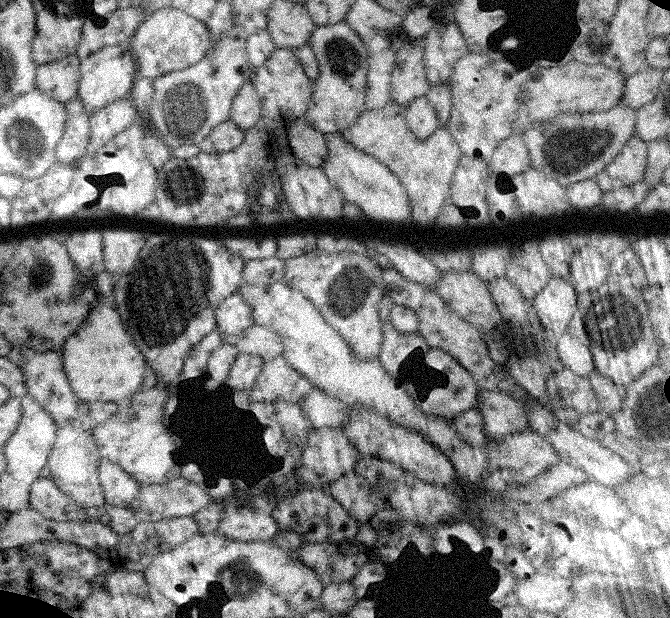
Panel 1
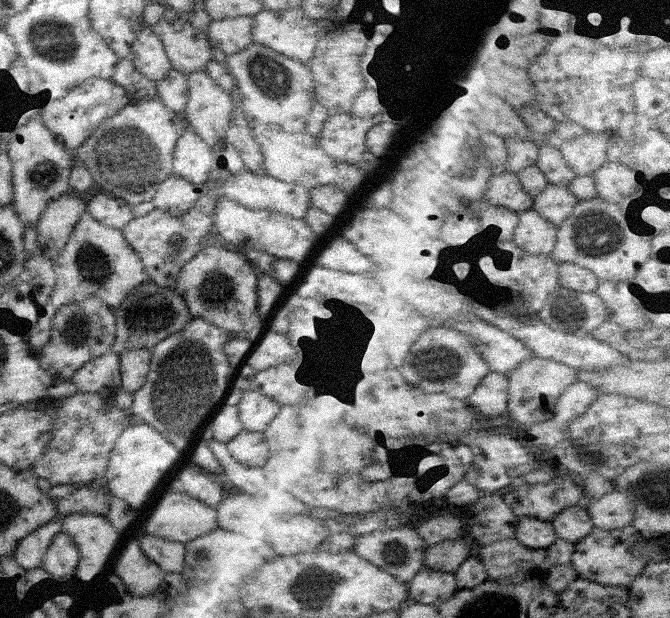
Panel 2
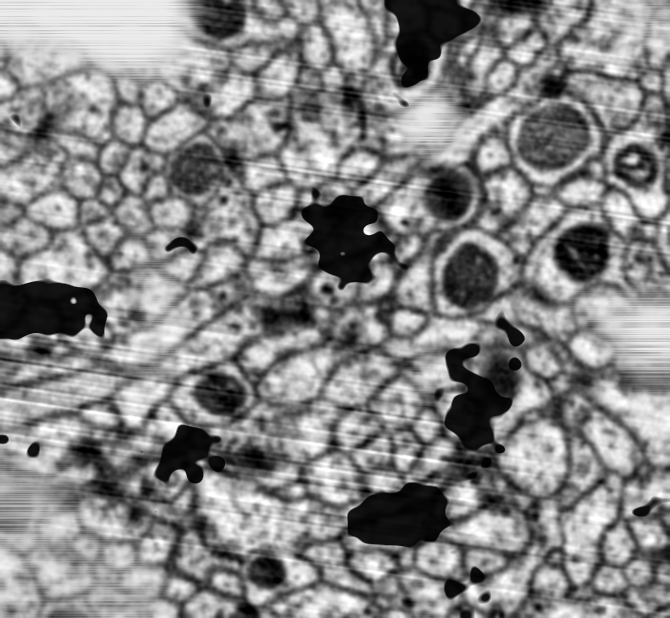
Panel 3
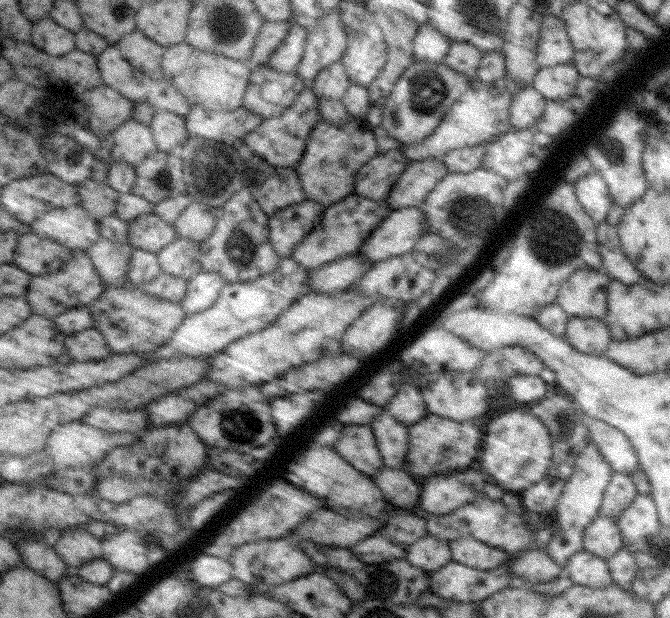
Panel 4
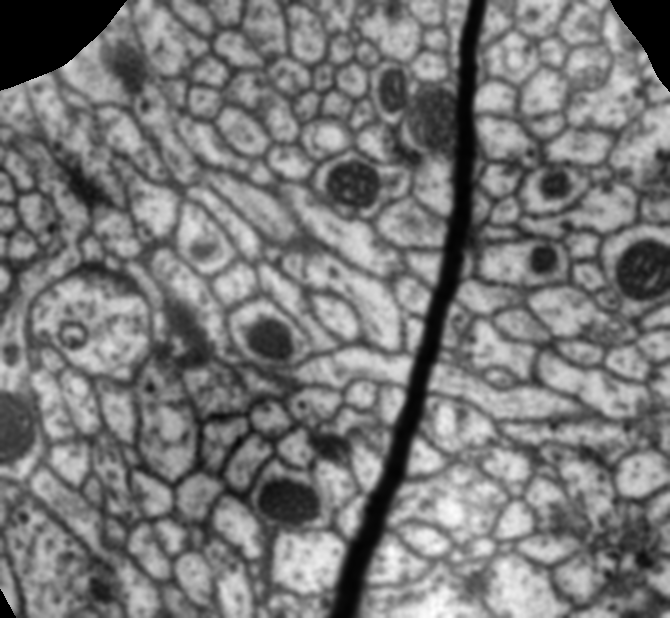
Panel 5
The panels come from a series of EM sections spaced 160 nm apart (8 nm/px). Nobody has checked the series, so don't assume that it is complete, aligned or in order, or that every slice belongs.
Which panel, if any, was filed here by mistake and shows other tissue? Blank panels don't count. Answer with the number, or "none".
none

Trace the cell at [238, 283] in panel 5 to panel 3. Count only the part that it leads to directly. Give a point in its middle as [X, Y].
[297, 379]

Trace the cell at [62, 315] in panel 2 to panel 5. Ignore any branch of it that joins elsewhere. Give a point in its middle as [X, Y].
[426, 541]

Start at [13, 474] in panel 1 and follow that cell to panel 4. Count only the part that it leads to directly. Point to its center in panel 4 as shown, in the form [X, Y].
[580, 503]

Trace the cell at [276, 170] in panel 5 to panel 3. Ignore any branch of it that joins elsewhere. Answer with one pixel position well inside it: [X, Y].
[222, 262]

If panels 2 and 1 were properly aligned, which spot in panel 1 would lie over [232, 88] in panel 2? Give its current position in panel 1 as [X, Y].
[306, 64]

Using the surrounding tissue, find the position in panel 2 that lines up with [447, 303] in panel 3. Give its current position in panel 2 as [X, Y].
[230, 320]

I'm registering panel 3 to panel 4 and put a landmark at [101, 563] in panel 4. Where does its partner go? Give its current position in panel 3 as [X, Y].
[81, 543]

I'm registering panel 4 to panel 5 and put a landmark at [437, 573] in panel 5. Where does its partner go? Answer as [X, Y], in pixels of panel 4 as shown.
[614, 304]

